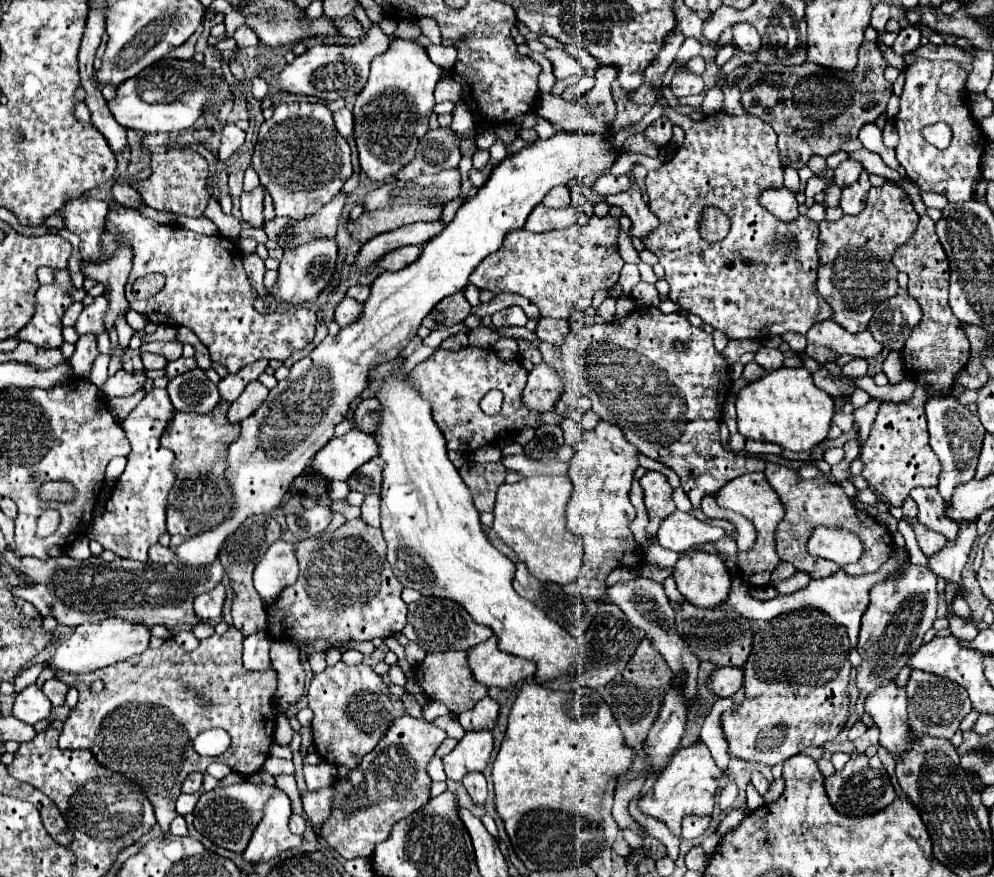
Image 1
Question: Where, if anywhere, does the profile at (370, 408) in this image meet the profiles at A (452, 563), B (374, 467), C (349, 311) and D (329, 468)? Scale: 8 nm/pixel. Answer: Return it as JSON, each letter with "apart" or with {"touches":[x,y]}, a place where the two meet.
{"A":{"touches":[380,412]},"B":"apart","C":"apart","D":{"touches":[363,430]}}

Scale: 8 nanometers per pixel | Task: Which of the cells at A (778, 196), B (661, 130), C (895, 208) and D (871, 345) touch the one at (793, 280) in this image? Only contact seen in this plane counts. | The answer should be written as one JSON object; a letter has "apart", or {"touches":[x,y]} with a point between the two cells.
{"A":{"touches":[771,213]},"B":{"touches":[668,119]},"C":{"touches":[816,274]},"D":{"touches":[816,323]}}

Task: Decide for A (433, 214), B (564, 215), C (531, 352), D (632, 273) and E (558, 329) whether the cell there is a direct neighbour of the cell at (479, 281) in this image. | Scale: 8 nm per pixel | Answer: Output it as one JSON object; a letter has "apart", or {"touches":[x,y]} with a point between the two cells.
{"A":"apart","B":{"touches":[548,231]},"C":"apart","D":{"touches":[620,272]},"E":{"touches":[554,318]}}

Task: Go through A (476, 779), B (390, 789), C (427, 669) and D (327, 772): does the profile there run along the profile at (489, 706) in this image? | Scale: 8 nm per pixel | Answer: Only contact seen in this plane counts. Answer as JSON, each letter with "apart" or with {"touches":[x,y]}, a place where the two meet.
{"A":"apart","B":"apart","C":{"touches":[473,706]},"D":"apart"}

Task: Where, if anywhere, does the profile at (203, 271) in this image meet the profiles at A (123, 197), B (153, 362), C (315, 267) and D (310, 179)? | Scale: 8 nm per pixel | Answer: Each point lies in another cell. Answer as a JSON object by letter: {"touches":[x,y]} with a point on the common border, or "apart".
{"A":{"touches":[129,207]},"B":"apart","C":{"touches":[290,304]},"D":"apart"}

